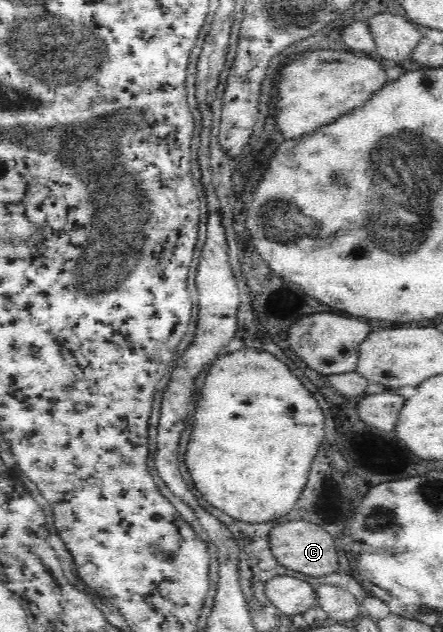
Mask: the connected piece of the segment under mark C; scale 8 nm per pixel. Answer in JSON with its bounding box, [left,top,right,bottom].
[269,521,338,577]

